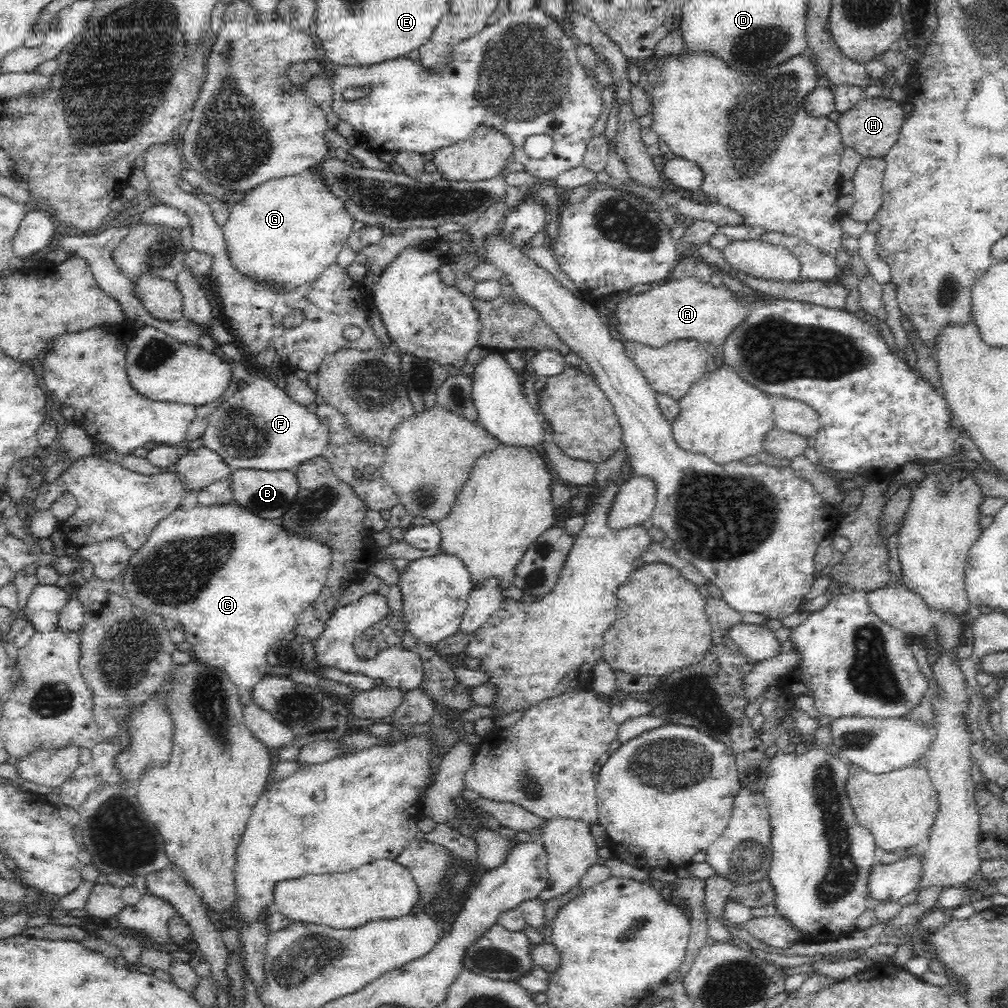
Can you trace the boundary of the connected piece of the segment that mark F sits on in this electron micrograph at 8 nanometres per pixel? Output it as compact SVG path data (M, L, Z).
M229 359L227 362L232 368L232 374L236 379L245 382L246 386L218 402L208 417L206 428L197 445L216 453L228 467L230 475L240 469L295 470L296 466L324 452L330 438L328 421L318 418L313 408L302 406L302 403L291 399L276 382L250 374L242 363L234 363Z

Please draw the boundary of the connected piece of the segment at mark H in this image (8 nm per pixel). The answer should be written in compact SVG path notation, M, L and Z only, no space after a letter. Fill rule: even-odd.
M885 93L878 98L866 97L858 102L858 105L841 113L837 127L841 133L843 145L853 148L862 157L883 157L898 140L903 123L908 118L901 105Z

